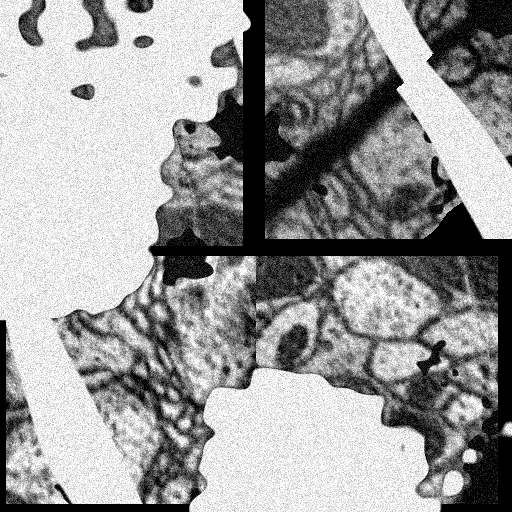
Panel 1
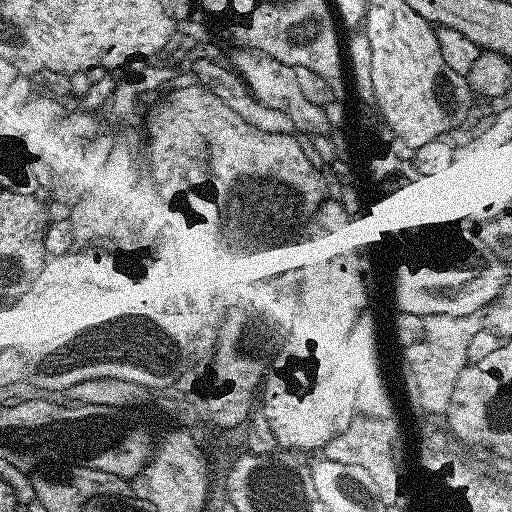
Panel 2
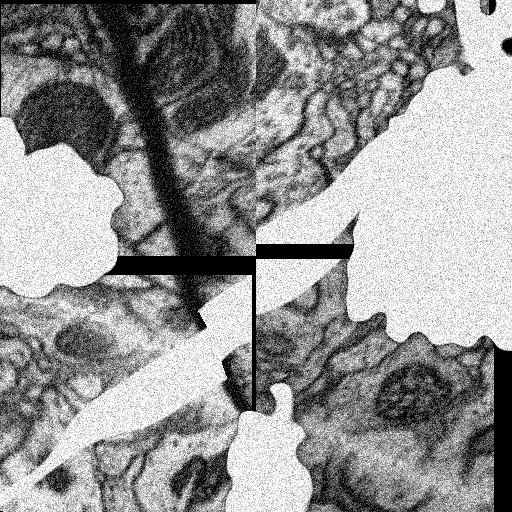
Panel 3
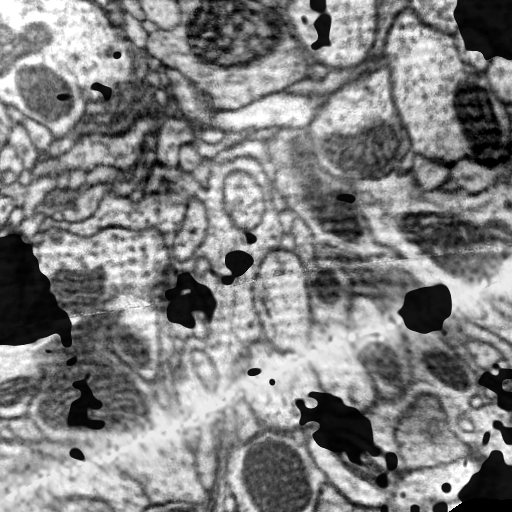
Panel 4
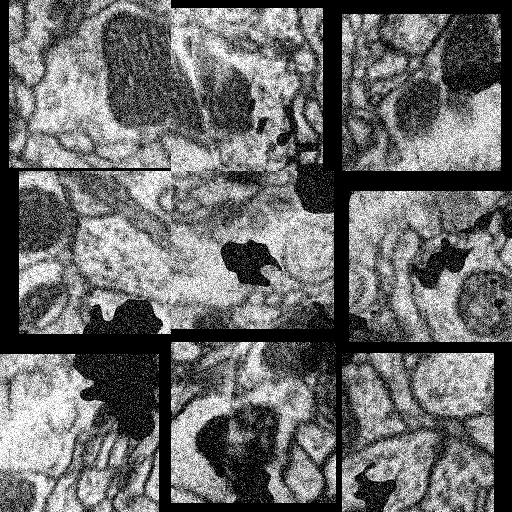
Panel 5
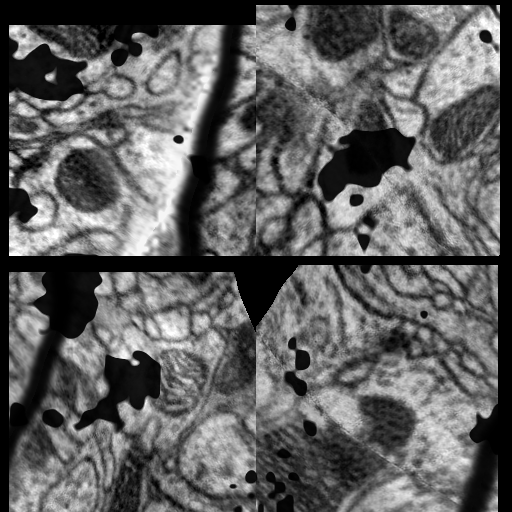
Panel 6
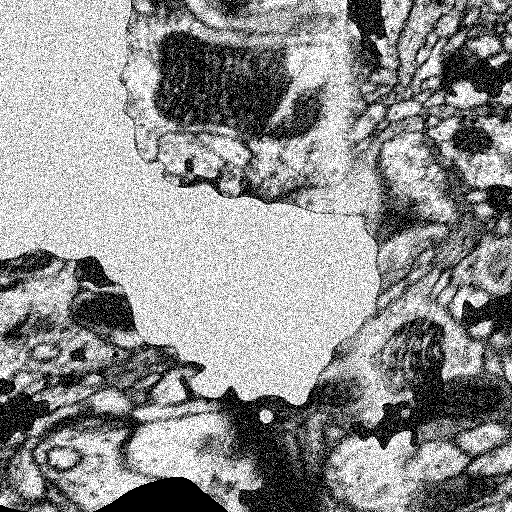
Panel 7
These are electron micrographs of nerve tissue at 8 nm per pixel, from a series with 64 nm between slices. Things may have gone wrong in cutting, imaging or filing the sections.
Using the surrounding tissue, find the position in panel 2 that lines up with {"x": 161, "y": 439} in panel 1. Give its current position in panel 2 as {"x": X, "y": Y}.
{"x": 206, "y": 85}

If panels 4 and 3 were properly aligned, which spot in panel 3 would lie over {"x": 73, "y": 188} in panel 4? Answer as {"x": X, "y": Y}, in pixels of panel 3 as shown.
{"x": 356, "y": 105}

